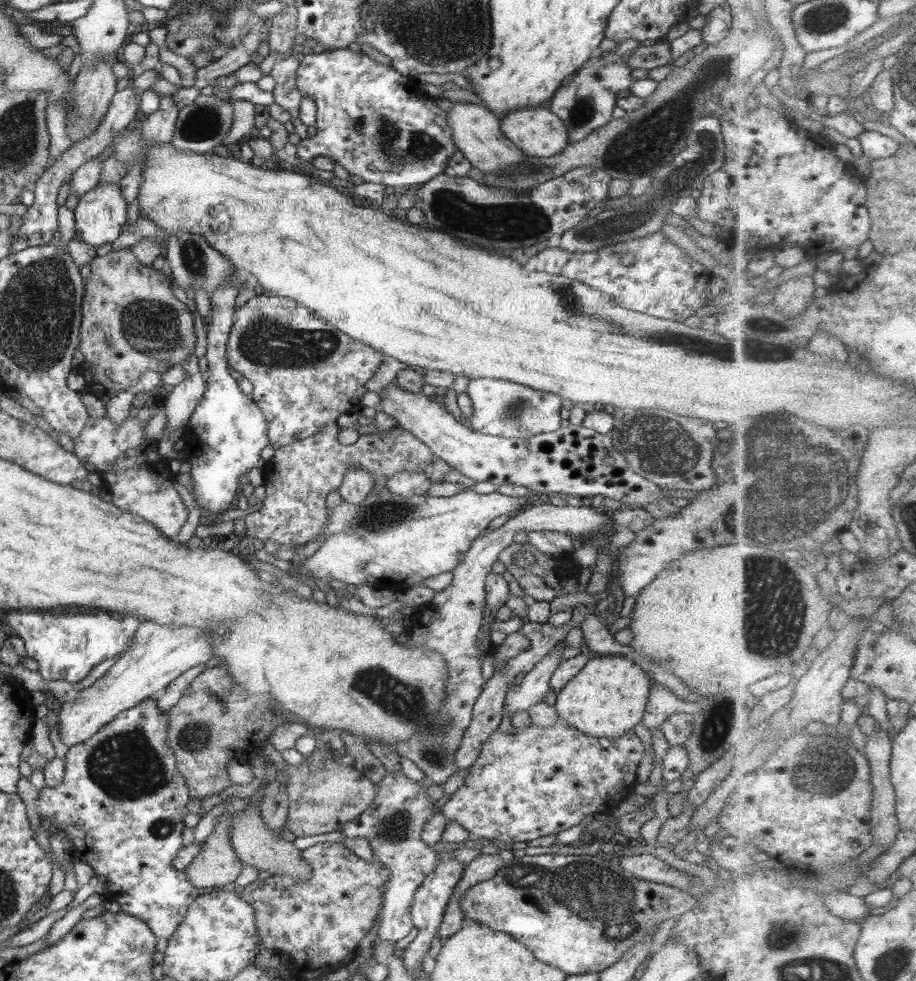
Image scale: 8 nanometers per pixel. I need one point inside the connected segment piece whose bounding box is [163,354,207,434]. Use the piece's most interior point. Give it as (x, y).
(180, 401)

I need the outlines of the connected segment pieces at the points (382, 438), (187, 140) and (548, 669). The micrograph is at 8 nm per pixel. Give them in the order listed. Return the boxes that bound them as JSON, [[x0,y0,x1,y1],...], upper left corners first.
[[244,423,435,550],[172,90,234,154],[505,640,566,716]]

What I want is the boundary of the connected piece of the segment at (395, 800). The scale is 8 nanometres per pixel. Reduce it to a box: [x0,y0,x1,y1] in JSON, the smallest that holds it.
[337,772,438,946]

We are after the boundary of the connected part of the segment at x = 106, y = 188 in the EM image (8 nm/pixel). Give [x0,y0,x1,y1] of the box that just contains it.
[74,182,128,248]

